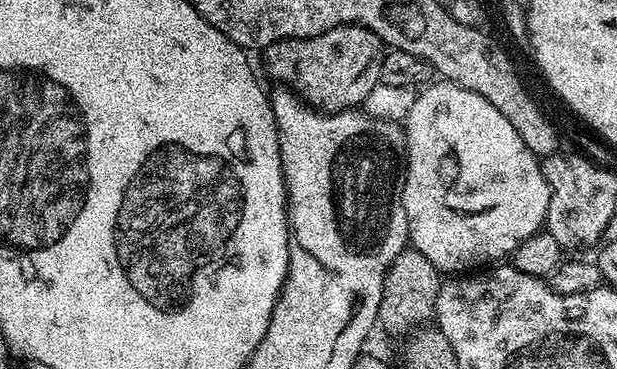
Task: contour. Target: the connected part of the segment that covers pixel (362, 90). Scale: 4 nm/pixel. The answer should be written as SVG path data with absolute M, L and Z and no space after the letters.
M339 26L330 28L330 32L322 32L322 36L278 40L262 51L262 58L265 72L276 81L276 84L283 84L287 89L293 90L310 106L325 112L335 112L359 107L369 96L371 89L381 83L380 73L385 53L384 43L374 32L361 26Z

